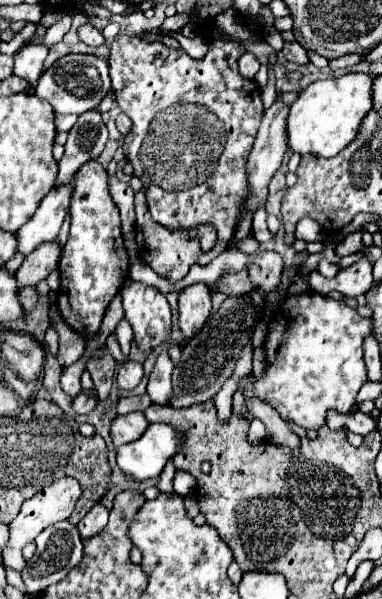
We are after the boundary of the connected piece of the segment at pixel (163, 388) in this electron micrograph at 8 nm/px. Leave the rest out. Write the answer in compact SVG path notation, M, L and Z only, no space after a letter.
M159 355L153 373L149 375L149 385L147 385L147 393L151 397L153 403L165 407L169 405L169 395L173 395L173 387L171 387L171 371L173 371L173 363L169 359L169 355Z

